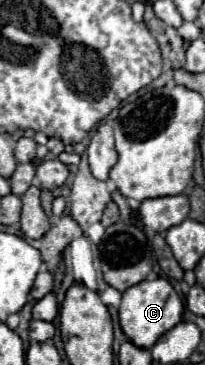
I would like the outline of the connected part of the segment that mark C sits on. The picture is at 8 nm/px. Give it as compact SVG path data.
M164 277L146 279L140 285L132 285L132 289L126 289L120 303L120 327L126 333L126 337L136 345L150 349L164 333L168 333L174 325L182 321L182 301L174 287Z

